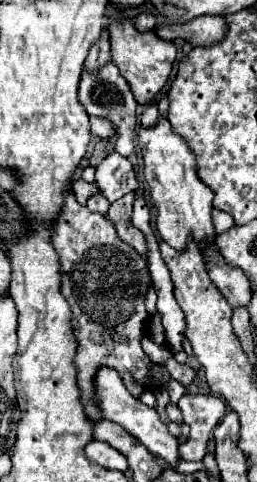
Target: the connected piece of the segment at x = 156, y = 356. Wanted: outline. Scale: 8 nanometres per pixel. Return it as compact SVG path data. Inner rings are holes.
M148 335L143 336L141 345L151 361L157 364L163 364L172 355L172 352L168 348L157 345Z

